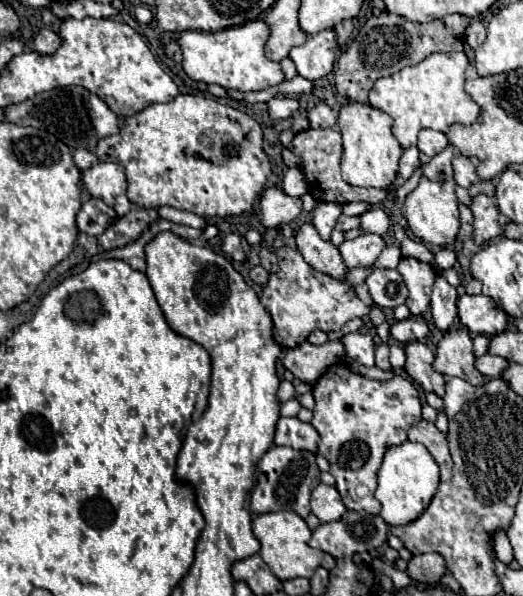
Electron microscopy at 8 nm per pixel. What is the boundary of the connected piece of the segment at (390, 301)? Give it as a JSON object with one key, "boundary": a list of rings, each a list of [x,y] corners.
{"boundary":[[[373,267],[365,283],[367,283],[369,293],[377,307],[393,309],[393,307],[405,303],[405,299],[407,299],[407,287],[397,269]]]}

